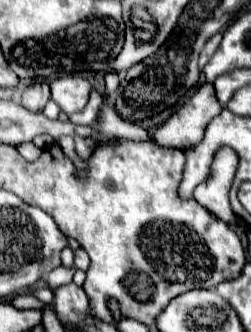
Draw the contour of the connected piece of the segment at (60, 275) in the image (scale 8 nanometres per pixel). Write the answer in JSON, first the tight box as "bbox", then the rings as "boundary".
{"bbox":[46,266,74,290],"boundary":[[[60,266],[60,268],[56,268],[54,272],[50,272],[50,274],[46,276],[46,284],[54,290],[54,288],[58,288],[58,286],[62,286],[62,284],[70,284],[70,282],[72,282],[72,276],[74,276],[74,268],[64,268],[64,266]]]}

